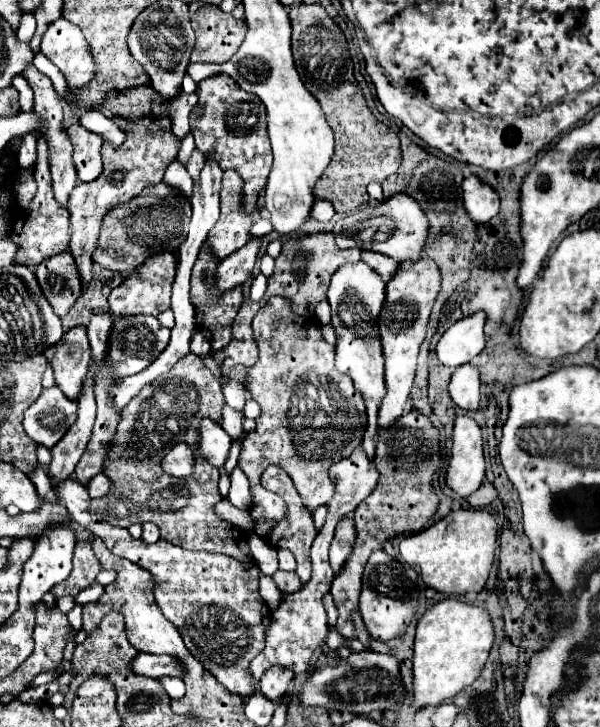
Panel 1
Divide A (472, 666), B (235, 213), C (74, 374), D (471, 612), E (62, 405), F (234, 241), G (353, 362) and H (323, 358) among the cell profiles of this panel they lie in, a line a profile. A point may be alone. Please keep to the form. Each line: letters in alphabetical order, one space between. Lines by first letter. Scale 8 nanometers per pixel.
A D
B F
C
E
G
H

